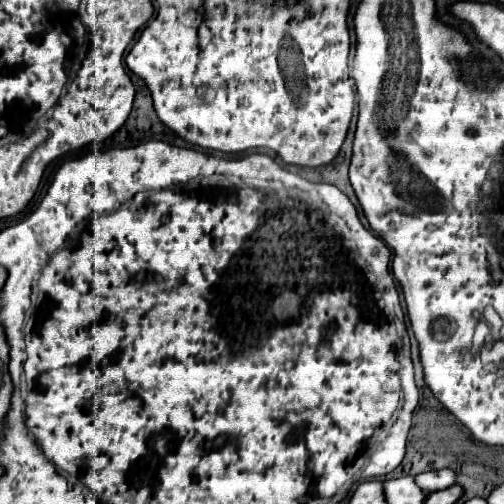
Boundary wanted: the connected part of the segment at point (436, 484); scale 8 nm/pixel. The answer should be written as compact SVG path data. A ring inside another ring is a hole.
M443 468L443 470L433 470L433 472L423 472L415 480L421 488L425 488L429 492L437 492L437 490L445 490L445 488L453 486L455 478L457 478L457 474L451 468Z

